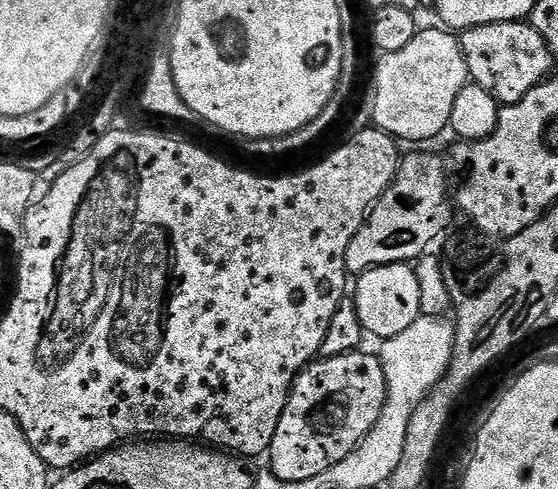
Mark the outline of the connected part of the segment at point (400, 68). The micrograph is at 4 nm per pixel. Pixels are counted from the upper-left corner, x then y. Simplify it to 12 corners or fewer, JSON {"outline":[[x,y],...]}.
{"outline":[[416,32],[382,54],[374,128],[427,141],[468,85],[459,38]]}

